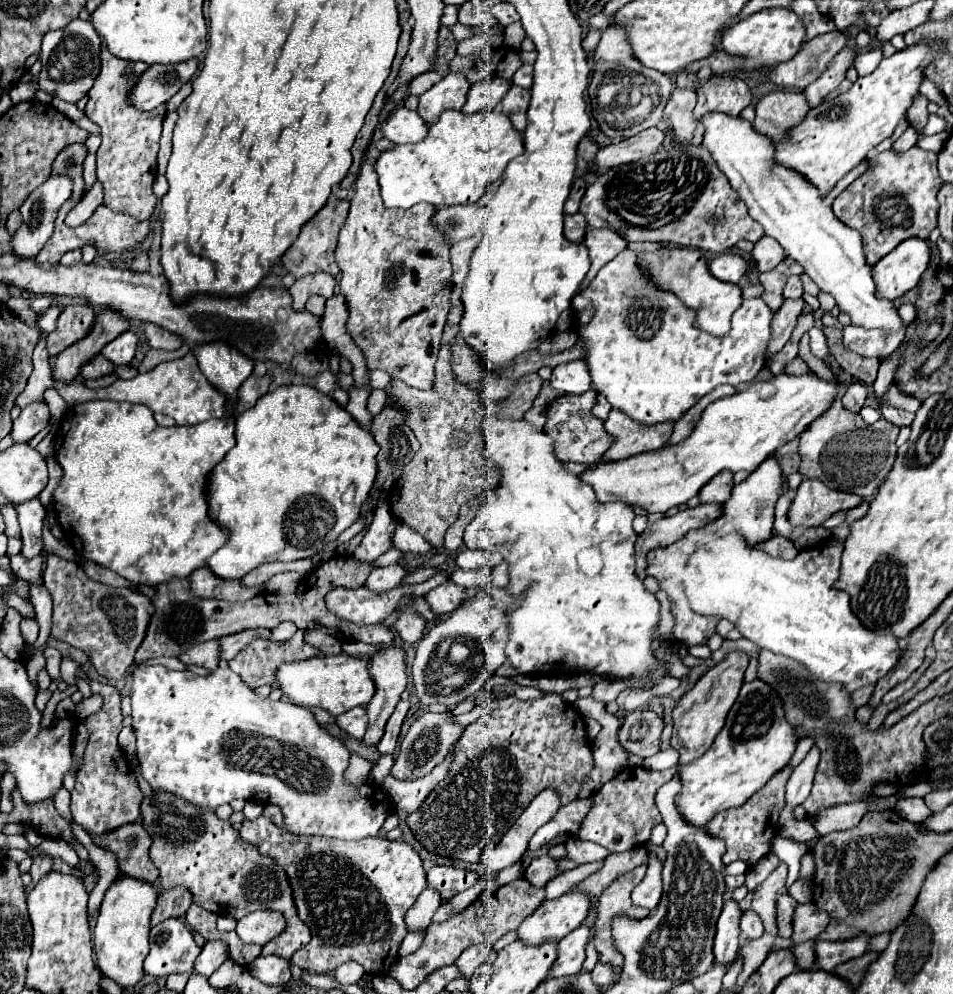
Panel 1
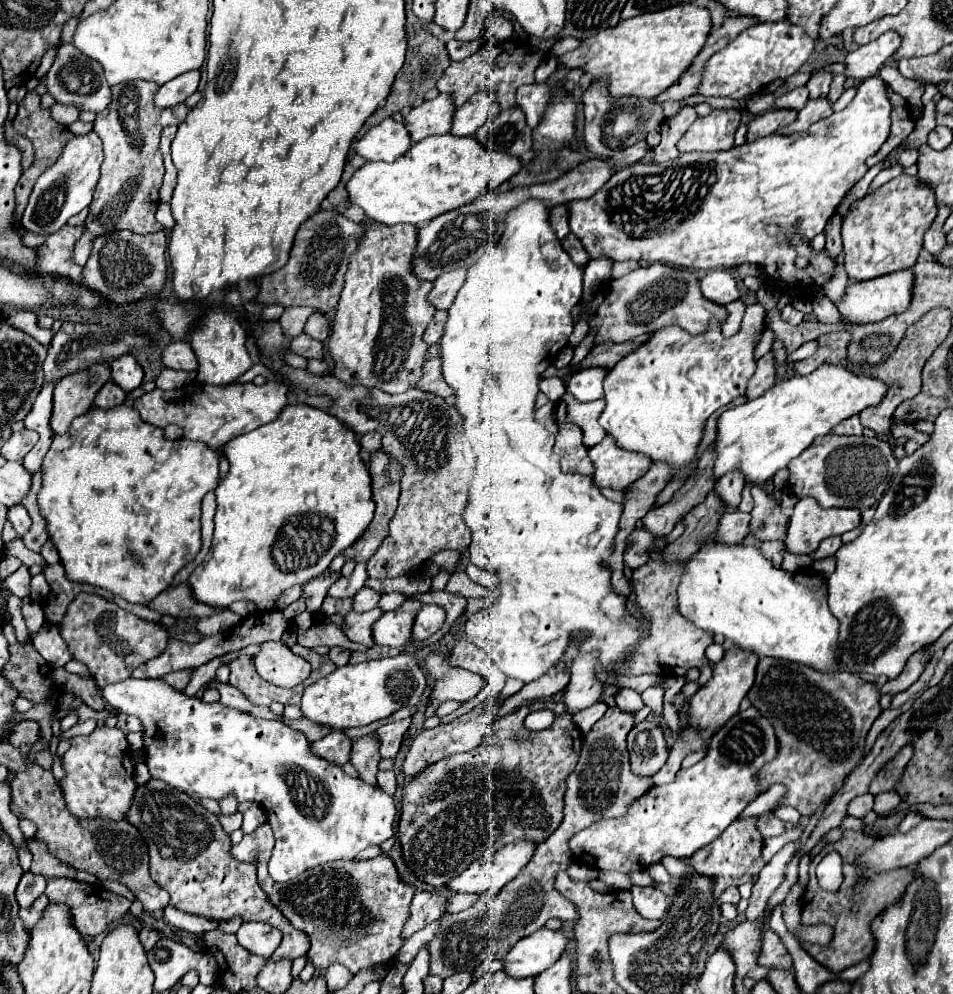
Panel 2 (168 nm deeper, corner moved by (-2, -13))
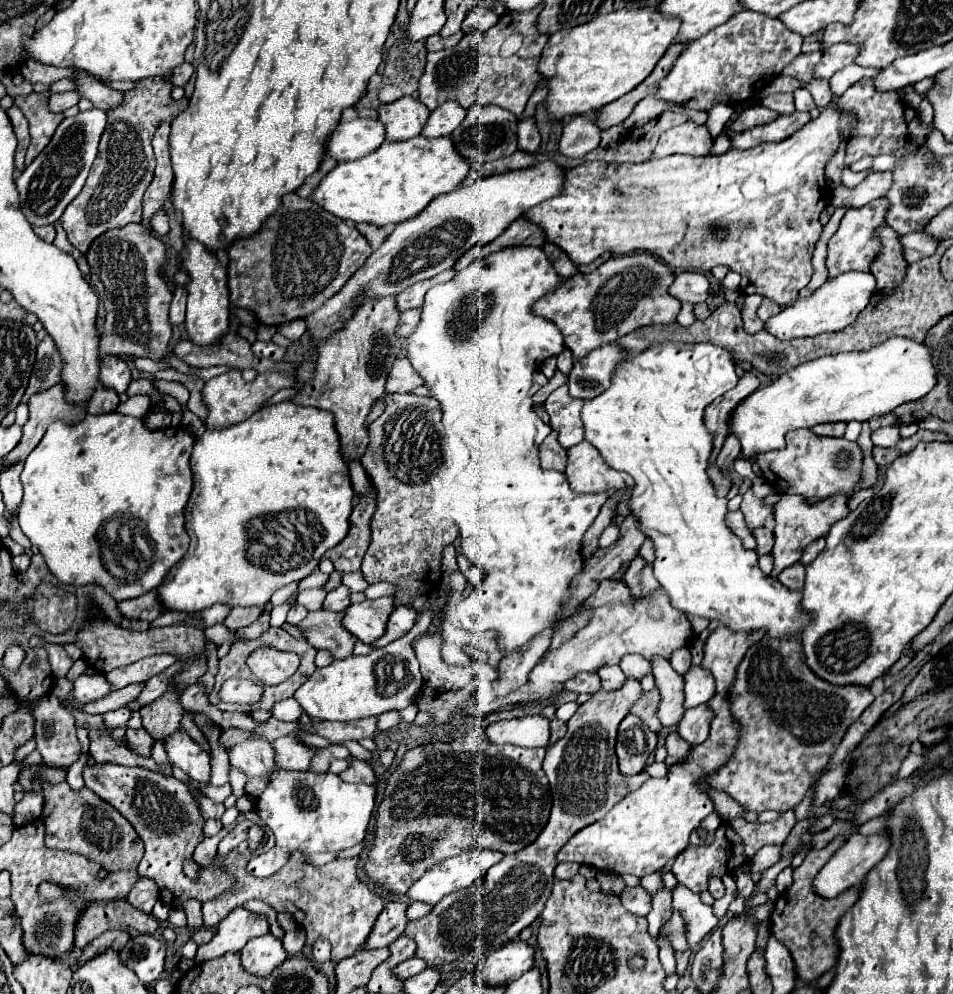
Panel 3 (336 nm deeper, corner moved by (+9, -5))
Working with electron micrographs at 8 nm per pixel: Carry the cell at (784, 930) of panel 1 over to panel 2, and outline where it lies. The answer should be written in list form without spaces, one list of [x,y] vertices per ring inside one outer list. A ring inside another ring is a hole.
[[[766,927],[762,937],[762,951],[760,951],[760,965],[776,967],[776,969],[790,969],[792,959],[788,959],[788,949],[780,945],[780,937]]]

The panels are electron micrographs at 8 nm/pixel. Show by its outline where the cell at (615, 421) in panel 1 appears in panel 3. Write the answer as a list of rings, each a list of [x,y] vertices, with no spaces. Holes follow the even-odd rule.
[[[581,441],[567,451],[565,477],[569,487],[573,487],[577,493],[633,489],[633,479],[627,473],[619,473],[607,467],[601,455],[597,455],[597,451],[587,441]]]

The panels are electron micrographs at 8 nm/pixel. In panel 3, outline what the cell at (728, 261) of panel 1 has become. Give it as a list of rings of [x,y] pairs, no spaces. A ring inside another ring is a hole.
[[[677,273],[675,281],[669,287],[669,295],[673,295],[679,301],[689,301],[689,303],[703,303],[709,295],[709,279],[701,273]]]

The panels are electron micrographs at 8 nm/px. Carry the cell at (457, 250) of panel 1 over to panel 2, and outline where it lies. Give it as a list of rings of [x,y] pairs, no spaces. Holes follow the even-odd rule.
[[[452,269],[440,275],[434,281],[434,289],[430,293],[432,305],[436,305],[436,309],[448,309],[452,299],[456,297],[456,291],[460,291],[460,287],[464,285],[464,279],[466,279],[466,269]]]

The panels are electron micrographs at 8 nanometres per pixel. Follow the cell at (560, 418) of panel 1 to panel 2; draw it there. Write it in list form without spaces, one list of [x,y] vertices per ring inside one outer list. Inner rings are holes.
[[[562,423],[556,433],[554,453],[560,455],[563,473],[580,473],[592,475],[592,463],[588,459],[588,447],[584,447],[582,431],[574,423]]]

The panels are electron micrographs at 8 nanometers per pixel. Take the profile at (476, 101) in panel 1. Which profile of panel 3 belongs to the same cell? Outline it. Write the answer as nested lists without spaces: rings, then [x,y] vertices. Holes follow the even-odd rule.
[[[457,101],[443,103],[441,107],[437,107],[437,109],[429,115],[429,119],[427,119],[421,135],[425,135],[427,139],[437,139],[437,137],[451,135],[451,131],[457,129],[457,125],[465,119],[465,115],[467,115],[467,111],[461,109],[461,107],[457,105]]]

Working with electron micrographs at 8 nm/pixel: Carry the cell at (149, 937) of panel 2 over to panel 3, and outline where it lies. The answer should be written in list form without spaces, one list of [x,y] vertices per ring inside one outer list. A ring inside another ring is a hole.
[[[107,931],[107,933],[99,935],[87,949],[83,949],[83,955],[77,959],[77,963],[71,967],[71,971],[81,967],[83,963],[87,963],[87,959],[93,959],[93,955],[97,955],[97,953],[103,953],[107,949],[115,949],[117,951],[119,947],[123,947],[123,943],[127,939],[131,939],[131,935],[123,933],[123,931]]]

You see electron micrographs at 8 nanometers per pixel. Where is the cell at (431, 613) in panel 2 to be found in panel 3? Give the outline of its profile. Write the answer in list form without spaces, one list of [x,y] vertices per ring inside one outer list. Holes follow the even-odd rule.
[[[397,607],[389,617],[385,633],[377,641],[373,641],[373,649],[381,649],[391,641],[401,639],[405,633],[409,633],[415,619],[417,619],[417,611],[413,611],[411,607]]]

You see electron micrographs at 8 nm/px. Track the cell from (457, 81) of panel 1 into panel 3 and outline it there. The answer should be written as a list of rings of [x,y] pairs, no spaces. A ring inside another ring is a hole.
[[[401,97],[393,103],[379,105],[377,119],[385,125],[389,141],[405,141],[417,137],[429,117],[429,111],[413,97]]]

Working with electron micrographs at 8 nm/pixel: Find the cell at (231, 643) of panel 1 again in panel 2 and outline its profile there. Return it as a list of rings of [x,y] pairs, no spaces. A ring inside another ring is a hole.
[[[220,657],[220,659],[212,659],[212,661],[200,665],[200,667],[194,671],[194,675],[192,675],[188,687],[184,689],[186,695],[196,695],[198,689],[202,689],[208,681],[216,679],[216,671],[218,671],[220,665],[228,665],[228,661],[226,661],[224,657]]]

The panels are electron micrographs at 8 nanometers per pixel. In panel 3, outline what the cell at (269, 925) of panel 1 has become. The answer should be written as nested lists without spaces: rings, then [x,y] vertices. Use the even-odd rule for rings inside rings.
[[[235,907],[235,911],[231,911],[217,925],[217,935],[207,945],[201,945],[197,949],[195,961],[203,963],[209,959],[221,957],[229,951],[241,951],[241,947],[245,947],[249,939],[265,933],[269,933],[265,915],[257,915],[243,907]]]

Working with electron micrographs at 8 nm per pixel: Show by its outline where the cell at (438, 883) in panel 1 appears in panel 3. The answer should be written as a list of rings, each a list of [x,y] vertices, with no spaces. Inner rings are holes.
[[[391,901],[383,907],[381,915],[377,917],[377,923],[373,925],[373,931],[369,933],[369,939],[365,939],[365,947],[361,949],[379,949],[389,947],[405,929],[407,917],[405,917],[405,905],[399,901]]]

